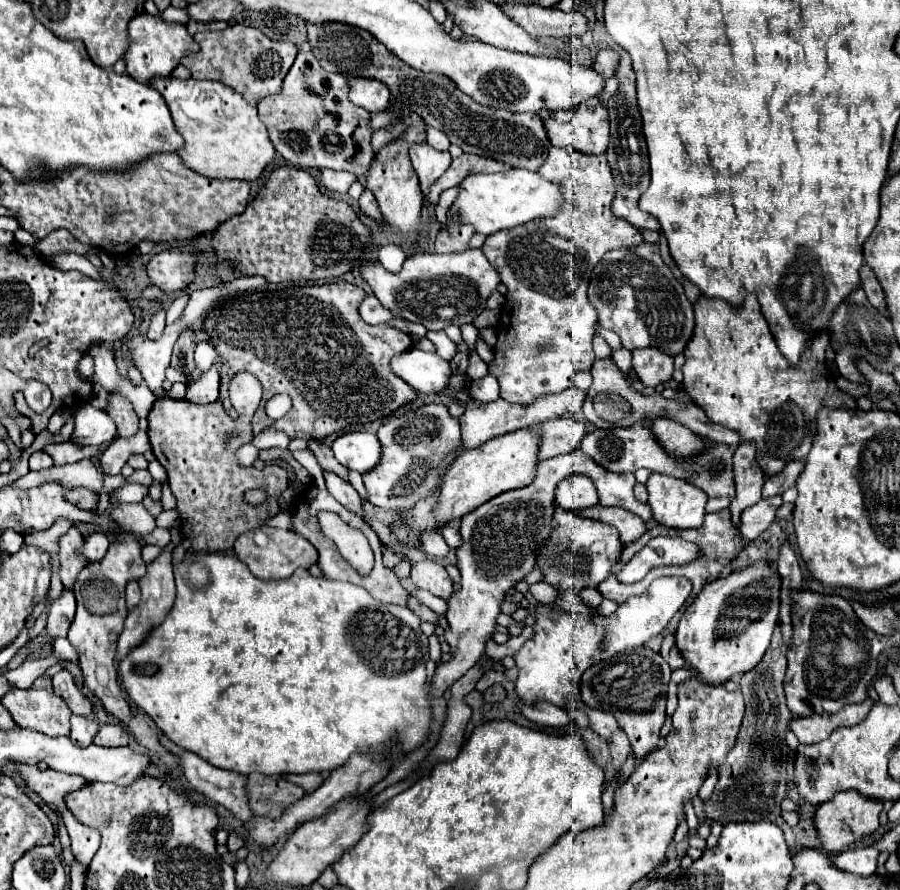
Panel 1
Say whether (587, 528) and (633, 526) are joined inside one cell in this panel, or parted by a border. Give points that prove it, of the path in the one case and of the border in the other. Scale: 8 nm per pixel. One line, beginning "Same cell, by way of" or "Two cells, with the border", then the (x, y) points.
Two cells, with the border (580, 512), (583, 517), (602, 521), (617, 528), (624, 546)

